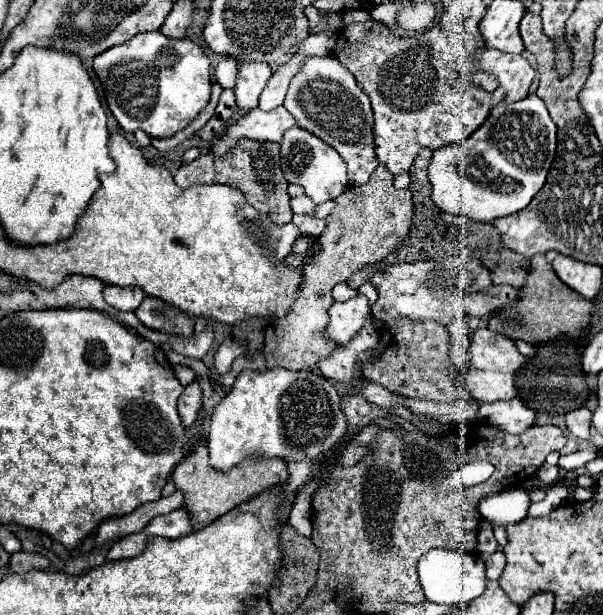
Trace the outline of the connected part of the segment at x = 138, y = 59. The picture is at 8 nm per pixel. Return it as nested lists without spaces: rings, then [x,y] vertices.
[[[143,32],[143,34],[135,36],[135,38],[131,38],[129,44],[121,44],[121,46],[115,46],[115,48],[109,48],[107,52],[103,52],[99,58],[93,60],[93,68],[95,68],[95,72],[97,72],[97,76],[99,76],[101,84],[103,84],[105,98],[107,98],[107,104],[109,104],[111,112],[115,114],[115,118],[117,118],[119,126],[123,128],[123,132],[129,132],[129,134],[133,134],[135,130],[145,130],[151,138],[171,138],[173,134],[177,134],[179,130],[189,126],[197,118],[197,114],[209,104],[209,96],[211,96],[211,62],[205,56],[203,48],[199,44],[187,40],[187,38],[177,40],[177,38],[167,38],[161,32]]]

